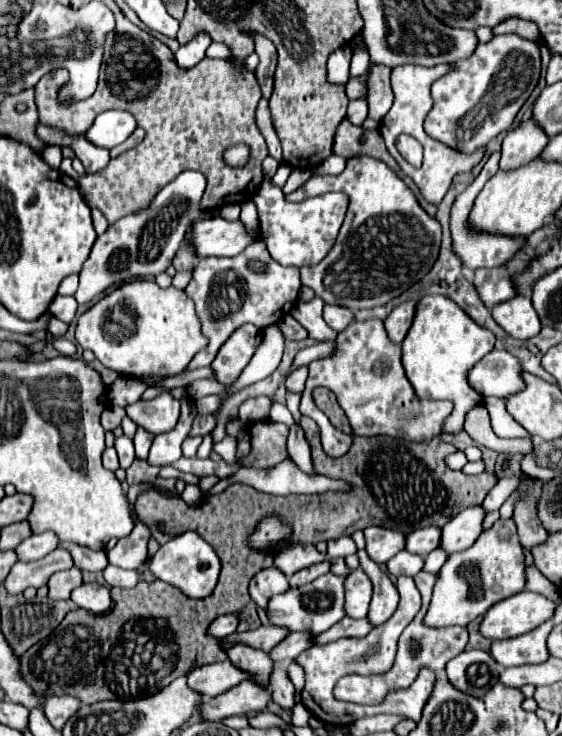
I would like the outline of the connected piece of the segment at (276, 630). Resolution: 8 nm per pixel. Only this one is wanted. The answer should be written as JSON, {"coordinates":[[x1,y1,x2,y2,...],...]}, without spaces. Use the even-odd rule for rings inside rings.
{"coordinates":[[269,624,269,626,261,626,261,628,257,628,257,630,243,632,243,634,235,632,235,634,227,636,227,638,223,638,221,646,227,648,227,646,231,646,231,644,235,644,235,642,243,642,243,644,249,644,249,646,253,646,253,648,261,648,261,650,265,650,265,652,271,652,287,634,289,634,287,628,279,628,279,626,275,626,275,624]]}

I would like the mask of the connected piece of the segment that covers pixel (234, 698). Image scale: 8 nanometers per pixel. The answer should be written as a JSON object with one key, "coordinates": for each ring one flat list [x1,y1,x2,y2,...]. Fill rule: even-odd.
{"coordinates":[[245,680,235,688,219,694,215,698,207,698,201,704,201,712,205,720,223,720,227,716,247,716,251,712,265,710,267,702,271,700,271,690,257,684,255,680]]}

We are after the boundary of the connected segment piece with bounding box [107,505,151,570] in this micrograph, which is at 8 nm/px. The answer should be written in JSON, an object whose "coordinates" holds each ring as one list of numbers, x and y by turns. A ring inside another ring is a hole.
{"coordinates":[[132,505,135,528,127,538,121,538,113,550,107,552,107,558,113,566,125,568,125,570,137,570,147,560,147,544,151,538,149,528,142,524,136,515,135,506]]}

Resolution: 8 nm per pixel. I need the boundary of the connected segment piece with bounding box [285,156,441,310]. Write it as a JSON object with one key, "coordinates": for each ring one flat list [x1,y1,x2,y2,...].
{"coordinates":[[367,156,351,158,339,176,317,178,317,174,313,174,299,190,285,198,289,202,303,202,323,192,343,192,351,200,347,218,331,252,319,264,303,268,303,286,311,288,325,304,337,304,349,310,383,306,389,300,401,296,407,288,411,288,411,284,419,282,433,268,441,246,441,224,419,206,415,194,385,162]]}

